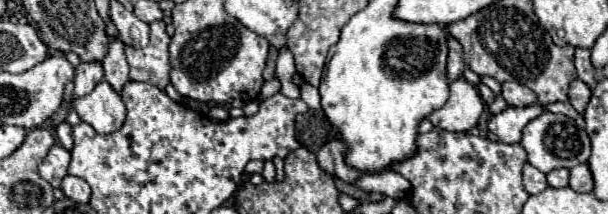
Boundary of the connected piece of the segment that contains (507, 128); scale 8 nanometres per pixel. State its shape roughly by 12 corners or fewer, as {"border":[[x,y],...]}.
{"border":[[509,106],[491,116],[489,138],[515,144],[545,108]]}

